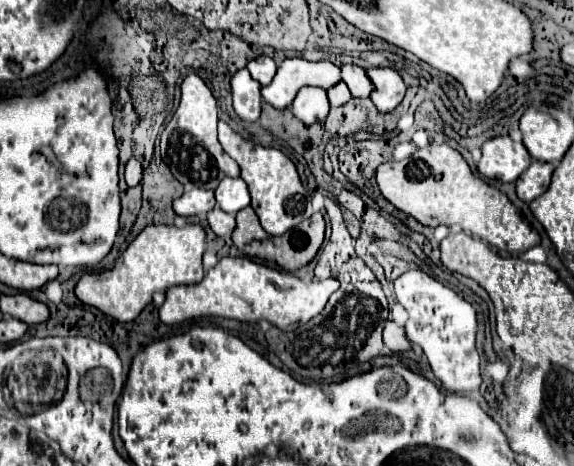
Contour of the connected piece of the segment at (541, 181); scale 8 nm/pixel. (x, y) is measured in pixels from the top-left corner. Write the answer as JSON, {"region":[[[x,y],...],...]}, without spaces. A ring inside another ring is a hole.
{"region":[[[531,161],[531,165],[521,173],[521,177],[515,183],[517,185],[517,197],[521,201],[529,203],[535,197],[539,197],[541,193],[545,193],[545,189],[549,187],[553,171],[555,171],[553,163]]]}

